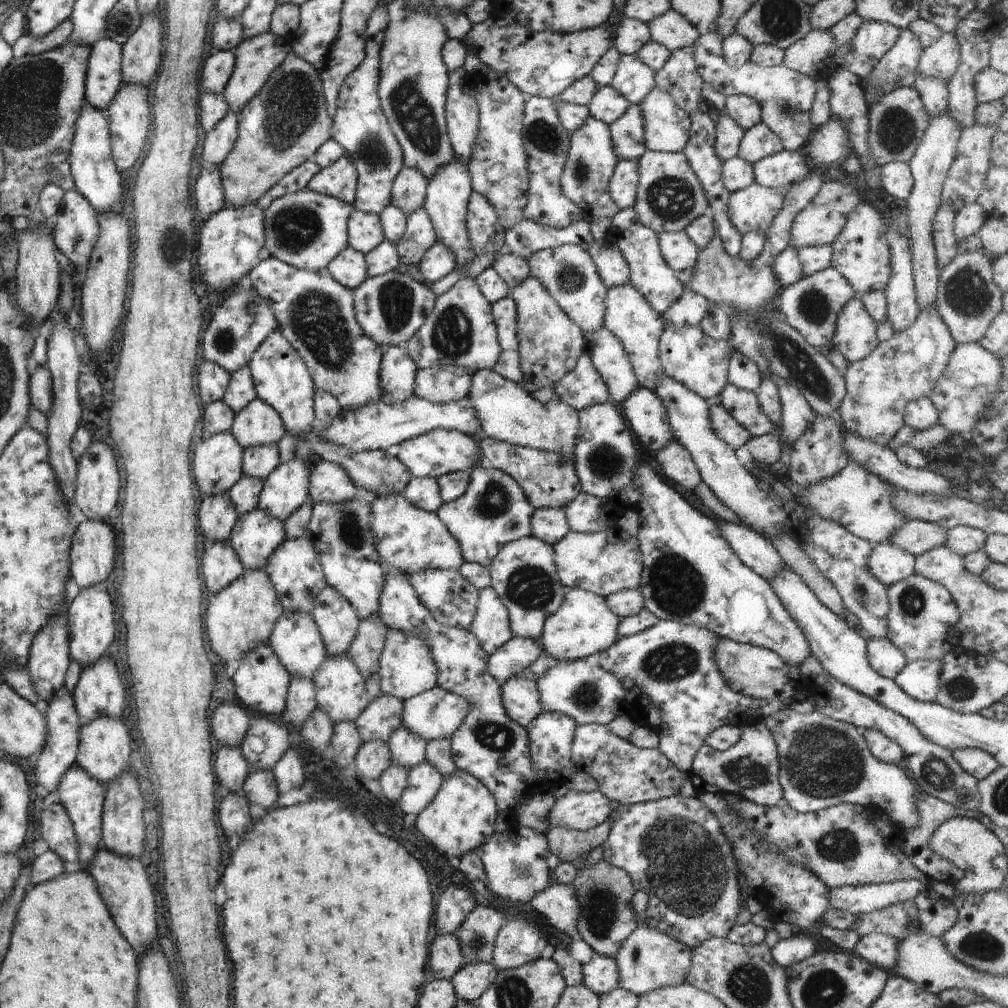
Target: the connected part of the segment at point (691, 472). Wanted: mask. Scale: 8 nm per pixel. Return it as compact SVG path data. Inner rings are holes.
M674 439L665 448L655 452L655 460L661 468L661 473L675 484L682 486L685 491L694 491L699 486L701 482L699 472L691 456Z

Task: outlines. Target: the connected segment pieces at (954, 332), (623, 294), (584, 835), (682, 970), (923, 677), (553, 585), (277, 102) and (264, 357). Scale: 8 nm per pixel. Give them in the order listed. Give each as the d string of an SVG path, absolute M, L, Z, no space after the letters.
M974 249L953 256L947 266L937 271L935 309L956 344L978 343L987 330L987 324L1002 312L1002 293L992 282L991 257Z
M627 283L607 290L603 325L619 340L639 387L653 390L659 376L664 376L657 354L657 340L663 333L661 316Z
M611 818L605 820L595 832L569 830L563 826L549 828L544 834L548 850L556 857L558 863L578 861L592 849L607 840Z
M638 923L636 930L633 930L619 950L615 952L615 965L617 966L618 987L635 994L635 997L642 996L663 986L676 986L685 982L685 976L690 968L691 948L681 944L679 940L671 938L669 932Z
M911 660L897 672L893 684L915 702L935 703L939 692L939 660Z
M531 536L507 542L491 560L488 572L490 588L506 609L513 637L538 640L543 622L559 608L566 590L557 580L551 545Z
M290 51L279 67L271 72L263 87L259 88L259 92L247 100L237 115L237 140L220 165L225 204L229 204L231 208L239 208L239 204L256 202L259 196L265 194L285 174L299 164L308 161L317 148L330 138L331 121L326 115L325 100L323 100L321 90L320 76L317 76L317 72L311 67L311 64L297 58Z
M277 329L259 344L246 366L249 368L256 398L277 412L285 431L291 436L307 434L315 421L312 410L313 384L303 360Z

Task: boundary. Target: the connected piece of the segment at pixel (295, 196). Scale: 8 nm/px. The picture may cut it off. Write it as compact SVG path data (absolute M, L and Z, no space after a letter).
M306 189L272 200L263 210L263 255L273 256L300 270L325 269L341 250L348 247L346 223L353 210L347 202Z

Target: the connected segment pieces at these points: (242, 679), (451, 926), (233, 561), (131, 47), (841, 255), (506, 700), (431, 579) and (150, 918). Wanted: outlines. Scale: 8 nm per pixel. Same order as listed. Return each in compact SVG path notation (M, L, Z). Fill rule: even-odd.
M268 642L251 648L245 656L241 656L237 669L231 678L235 687L236 699L251 710L251 714L261 712L268 716L284 716L285 696L287 695L287 684L289 676L283 664L275 658L273 650L269 648Z
M465 885L447 886L435 902L433 916L436 934L452 934L473 906L472 894L469 894Z
M229 540L223 542L203 542L200 552L199 569L205 581L208 594L215 594L229 582L243 574L242 565L235 555Z
M159 14L140 18L137 30L121 45L120 70L123 84L149 86L162 66L162 32Z
M859 202L850 213L846 224L830 245L831 266L857 294L883 291L889 280L889 248L879 240L883 215L873 206Z
M510 677L501 682L500 702L509 720L522 728L526 728L542 710L535 682L529 678Z
M417 570L408 575L419 603L429 612L437 624L467 630L475 615L478 590L459 574L457 570Z
M102 848L95 852L95 860L87 868L87 872L95 880L97 891L105 900L105 908L119 928L121 936L129 942L129 946L133 946L135 954L139 954L143 946L155 938L155 904L143 866L139 864L139 860L115 856L113 852Z

